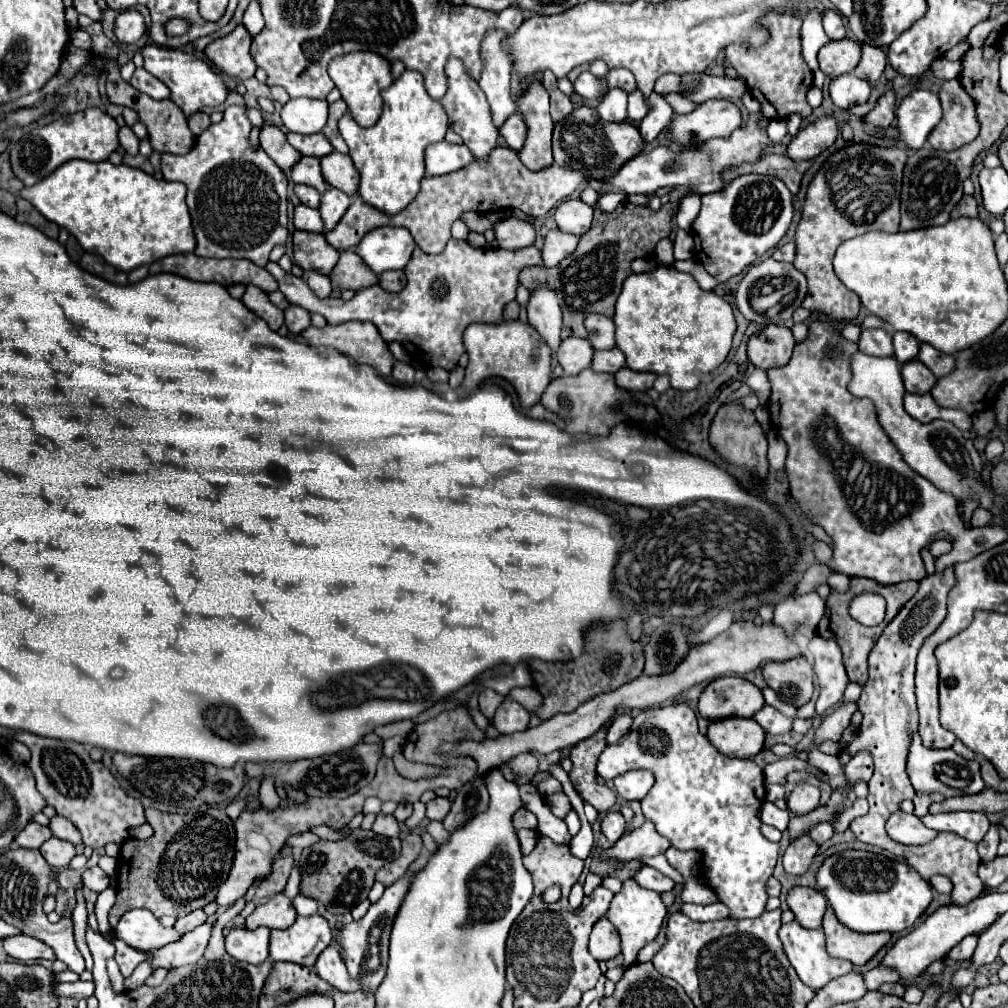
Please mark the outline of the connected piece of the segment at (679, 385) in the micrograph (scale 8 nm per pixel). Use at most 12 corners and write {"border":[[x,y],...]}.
{"border":[[671,266],[615,306],[627,366],[693,390],[719,368],[733,308]]}

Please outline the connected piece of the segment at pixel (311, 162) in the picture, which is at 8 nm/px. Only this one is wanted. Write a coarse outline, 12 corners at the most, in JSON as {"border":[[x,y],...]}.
{"border":[[303,156],[291,178],[321,194],[329,188],[321,174],[319,160]]}

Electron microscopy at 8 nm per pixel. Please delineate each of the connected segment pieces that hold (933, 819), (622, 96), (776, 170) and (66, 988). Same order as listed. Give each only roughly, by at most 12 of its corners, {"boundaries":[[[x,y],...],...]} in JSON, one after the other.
{"boundaries":[[[977,812],[925,814],[921,822],[937,832],[955,832],[981,842],[989,830]],[[613,88],[597,104],[607,122],[627,120],[627,92]],[[767,152],[757,164],[725,172],[725,180],[747,172],[783,180],[795,196],[811,160],[795,162]],[[95,982],[57,984],[55,994],[67,998],[89,998]]]}

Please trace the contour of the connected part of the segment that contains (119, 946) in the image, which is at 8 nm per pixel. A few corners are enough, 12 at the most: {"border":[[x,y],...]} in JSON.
{"border":[[121,940],[115,946],[115,960],[125,978],[131,976],[145,952],[127,946]]}

